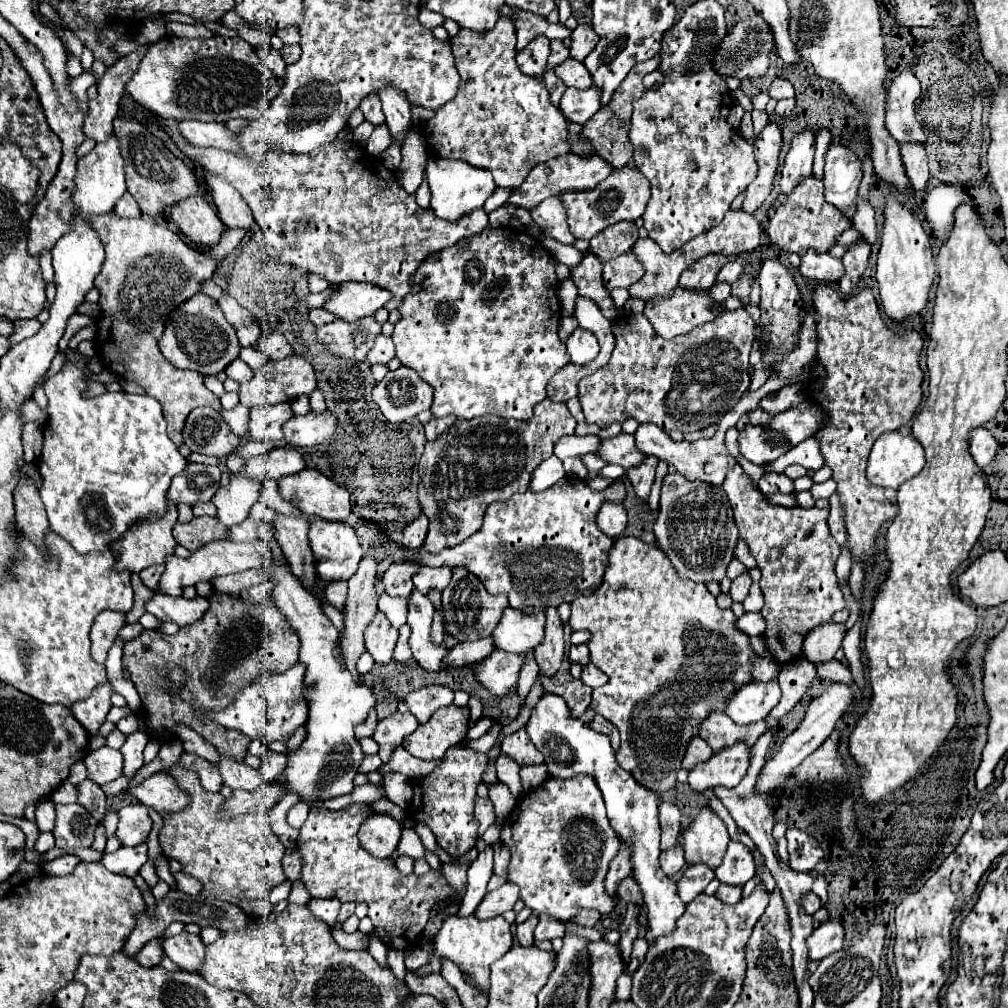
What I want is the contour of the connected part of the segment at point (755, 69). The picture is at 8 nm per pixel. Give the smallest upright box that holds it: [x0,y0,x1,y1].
[714,13,776,79]

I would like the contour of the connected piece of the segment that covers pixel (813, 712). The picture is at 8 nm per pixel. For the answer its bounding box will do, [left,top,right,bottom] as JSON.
[756,683,854,795]

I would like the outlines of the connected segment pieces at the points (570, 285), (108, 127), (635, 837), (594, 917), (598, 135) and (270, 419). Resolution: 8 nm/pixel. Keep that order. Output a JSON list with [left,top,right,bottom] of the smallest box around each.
[[558,277,578,315],[84,45,148,143],[526,695,686,945],[568,911,602,927],[582,55,660,169],[250,403,292,441]]

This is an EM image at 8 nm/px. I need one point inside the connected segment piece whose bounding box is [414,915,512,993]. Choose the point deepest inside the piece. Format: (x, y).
(473, 945)

